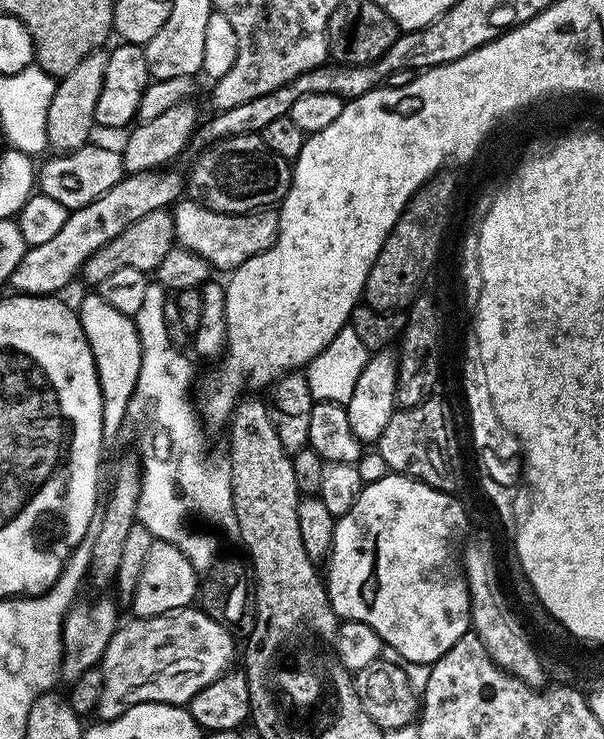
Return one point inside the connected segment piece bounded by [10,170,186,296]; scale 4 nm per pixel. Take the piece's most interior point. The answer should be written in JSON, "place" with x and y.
{"place":[44,269]}

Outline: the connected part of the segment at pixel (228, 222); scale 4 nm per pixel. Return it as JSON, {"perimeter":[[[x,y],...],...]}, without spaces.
{"perimeter":[[[184,198],[171,209],[176,244],[198,254],[213,269],[234,270],[250,258],[262,254],[276,240],[280,229],[280,213],[275,207],[254,212],[215,212],[197,200]]]}

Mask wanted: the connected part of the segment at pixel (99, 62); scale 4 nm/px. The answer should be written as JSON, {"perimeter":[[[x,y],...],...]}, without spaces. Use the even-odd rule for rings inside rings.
{"perimeter":[[[97,50],[82,58],[82,62],[78,62],[70,74],[59,77],[54,98],[50,98],[50,110],[46,114],[46,138],[48,148],[53,153],[73,152],[89,143],[91,136],[88,135],[96,124],[94,106],[98,106],[98,94],[102,94],[102,78],[107,65],[108,52]]]}

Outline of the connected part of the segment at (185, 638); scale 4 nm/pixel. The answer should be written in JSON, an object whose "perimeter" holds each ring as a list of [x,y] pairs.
{"perimeter":[[[189,606],[165,616],[132,618],[128,625],[117,627],[98,667],[102,674],[102,698],[95,715],[101,721],[117,720],[135,704],[187,705],[210,682],[229,671],[235,654],[234,637],[199,607]]]}

